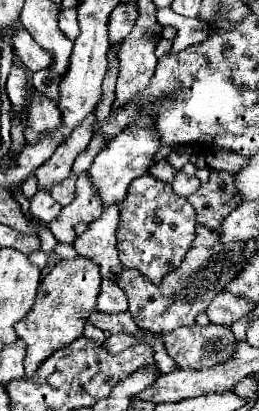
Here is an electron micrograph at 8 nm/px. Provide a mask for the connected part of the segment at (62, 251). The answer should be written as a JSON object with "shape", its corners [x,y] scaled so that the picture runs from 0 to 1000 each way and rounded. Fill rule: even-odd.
{"shape":[[[224,591],[208,603],[205,616],[197,616],[185,623],[181,645],[158,659],[158,679],[170,679],[208,652],[208,647],[216,645],[216,630],[228,628],[274,630],[286,628],[293,620],[297,616],[278,596]]]}

